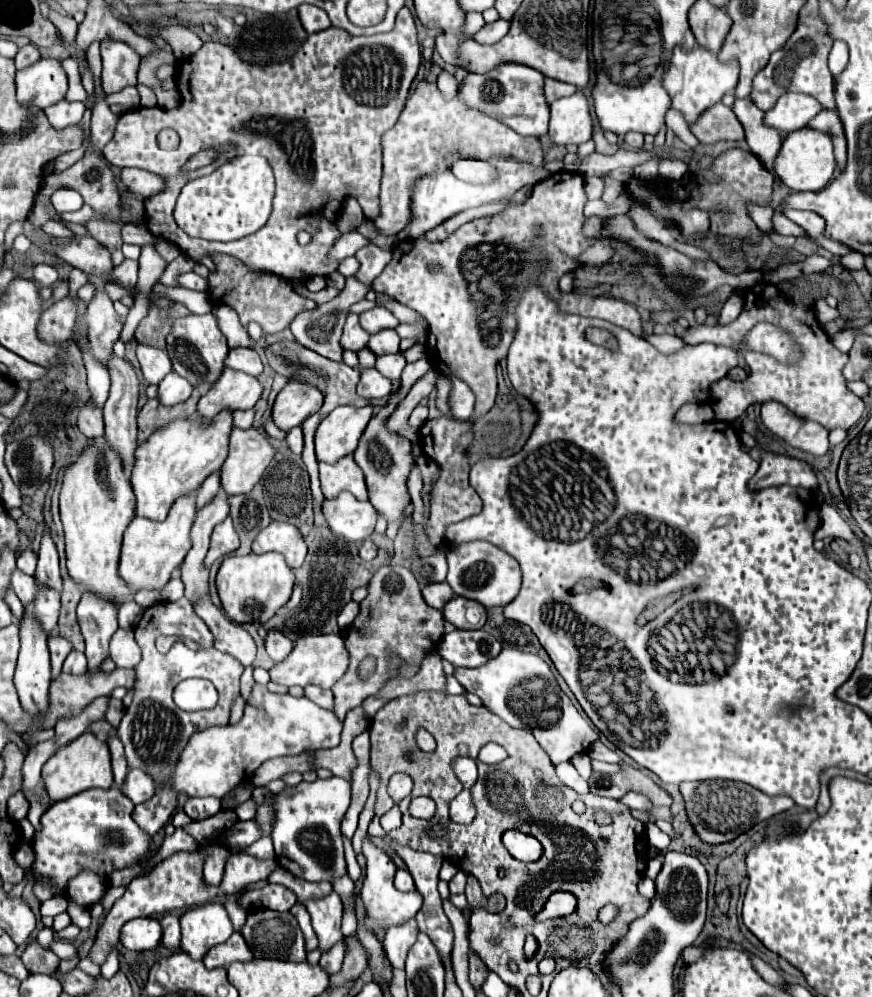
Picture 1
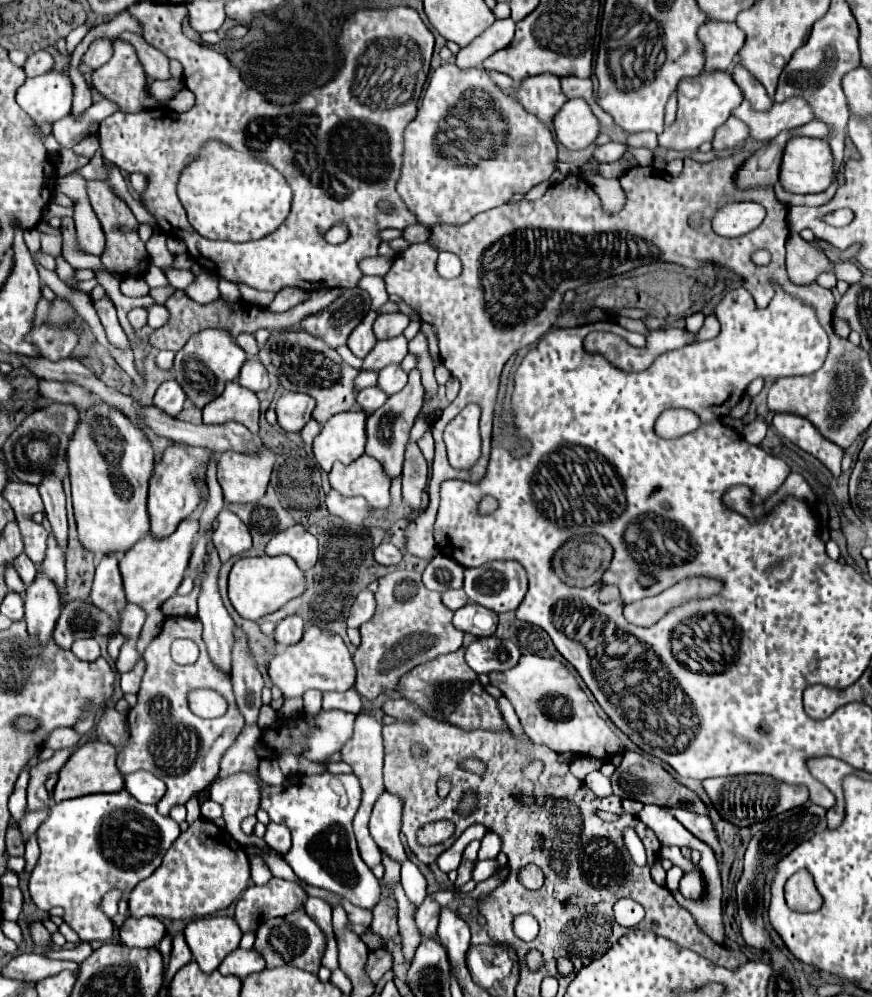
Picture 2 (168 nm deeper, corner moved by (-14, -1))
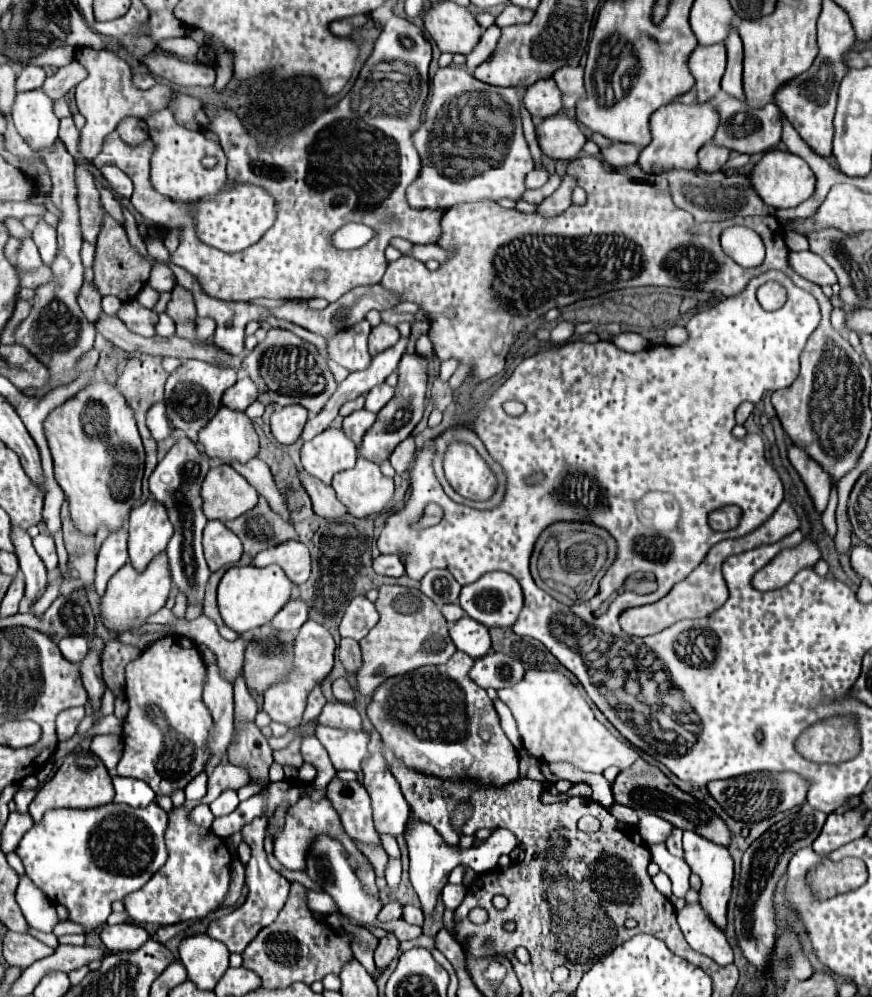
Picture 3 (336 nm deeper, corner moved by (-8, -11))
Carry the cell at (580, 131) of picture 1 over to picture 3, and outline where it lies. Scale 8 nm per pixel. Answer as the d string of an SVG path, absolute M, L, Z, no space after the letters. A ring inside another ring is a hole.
M558 113L550 119L544 119L536 127L536 137L540 149L552 159L572 161L582 153L586 135L582 133L576 119L570 119L566 113Z

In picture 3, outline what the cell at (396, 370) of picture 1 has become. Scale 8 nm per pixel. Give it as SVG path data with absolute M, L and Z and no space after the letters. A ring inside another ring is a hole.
M382 383L378 387L374 387L368 395L366 395L366 409L378 413L390 399L394 397L394 387L390 387L388 383Z

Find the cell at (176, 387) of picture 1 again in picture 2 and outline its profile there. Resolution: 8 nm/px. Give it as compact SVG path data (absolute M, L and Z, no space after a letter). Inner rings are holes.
M174 379L162 383L154 395L154 407L158 407L160 411L164 411L170 417L176 417L182 411L184 401L186 401L186 395Z

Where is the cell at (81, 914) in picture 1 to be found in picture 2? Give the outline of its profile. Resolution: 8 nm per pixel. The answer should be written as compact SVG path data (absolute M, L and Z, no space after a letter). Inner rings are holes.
M118 791L84 795L56 803L50 807L46 821L38 827L36 835L40 845L40 859L30 875L30 897L42 911L50 911L52 907L60 905L64 909L64 923L68 923L82 941L90 943L112 939L112 921L100 909L102 897L112 889L130 893L142 879L150 877L160 867L162 857L180 835L180 827L174 819L160 815L156 805L144 805L132 799L128 791Z

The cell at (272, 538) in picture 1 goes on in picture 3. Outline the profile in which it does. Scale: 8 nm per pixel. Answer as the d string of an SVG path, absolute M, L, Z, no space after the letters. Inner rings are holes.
M286 541L282 545L270 547L254 557L254 567L266 567L266 565L280 565L288 579L296 585L304 583L310 575L310 551L300 541Z

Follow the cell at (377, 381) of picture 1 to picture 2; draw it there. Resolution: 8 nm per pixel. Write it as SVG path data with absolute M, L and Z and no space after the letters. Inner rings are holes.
M368 387L368 389L364 389L364 391L360 391L360 393L356 395L356 403L362 407L362 411L364 411L366 415L372 415L378 407L382 407L386 399L388 399L388 397L386 397L384 391L380 391L378 387Z

